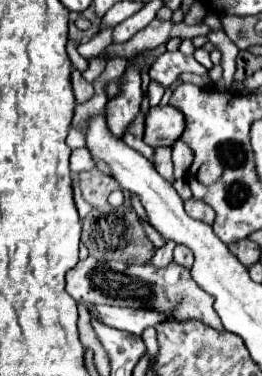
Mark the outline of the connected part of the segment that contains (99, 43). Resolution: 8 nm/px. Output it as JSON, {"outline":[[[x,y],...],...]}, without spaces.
{"outline":[[[103,30],[95,38],[91,38],[87,44],[81,44],[77,50],[83,58],[91,60],[91,58],[97,58],[109,44],[111,44],[111,30]]]}

